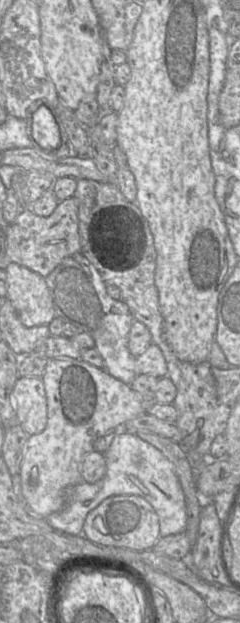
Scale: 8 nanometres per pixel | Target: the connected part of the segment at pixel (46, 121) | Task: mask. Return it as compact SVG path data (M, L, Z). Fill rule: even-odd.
M43 104L32 114L32 138L44 153L55 150L61 143L55 118L51 110Z

